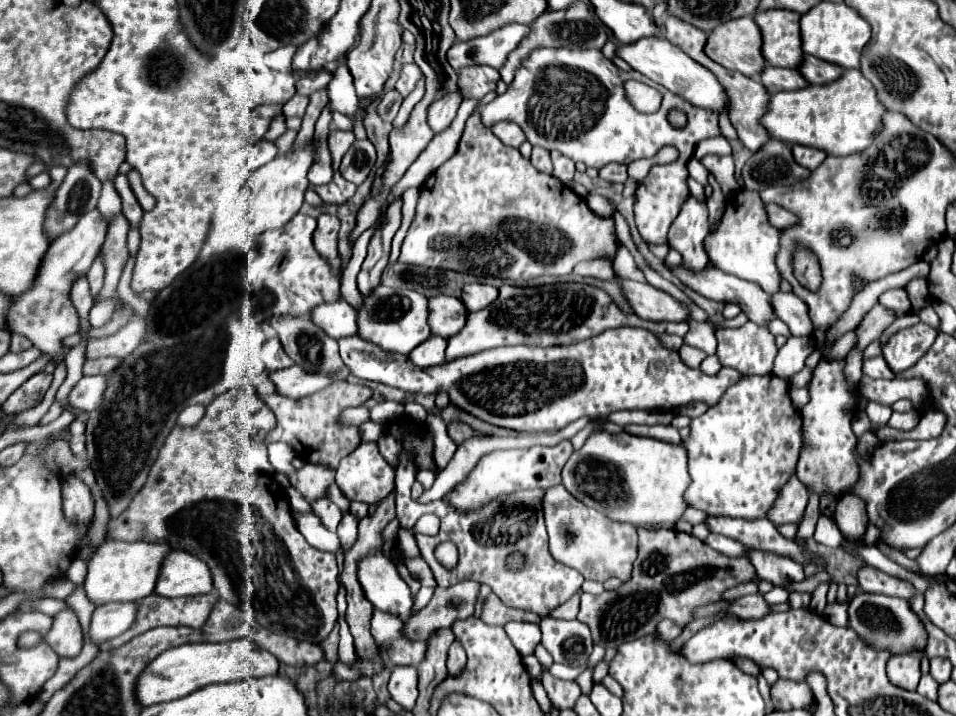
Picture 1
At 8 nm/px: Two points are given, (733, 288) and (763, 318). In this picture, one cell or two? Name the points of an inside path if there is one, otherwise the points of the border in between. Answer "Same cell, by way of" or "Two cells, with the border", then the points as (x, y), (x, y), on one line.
Same cell, by way of (749, 300)

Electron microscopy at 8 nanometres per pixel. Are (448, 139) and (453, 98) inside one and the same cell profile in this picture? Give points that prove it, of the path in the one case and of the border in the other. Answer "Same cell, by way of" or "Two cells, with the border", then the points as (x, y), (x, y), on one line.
Two cells, with the border (435, 134), (441, 133), (452, 124), (463, 100)

